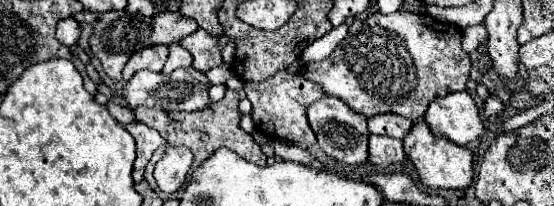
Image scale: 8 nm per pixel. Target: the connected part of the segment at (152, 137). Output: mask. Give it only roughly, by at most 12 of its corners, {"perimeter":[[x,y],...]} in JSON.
{"perimeter":[[126,124],[136,140],[134,184],[142,182],[144,168],[154,150],[166,140],[146,124]]}

